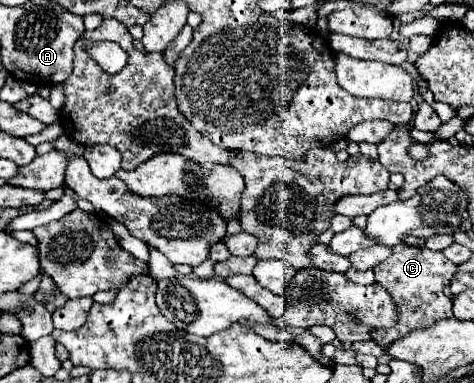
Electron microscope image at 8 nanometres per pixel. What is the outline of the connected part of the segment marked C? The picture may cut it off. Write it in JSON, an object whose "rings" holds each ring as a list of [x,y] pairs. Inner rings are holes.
{"rings":[[[404,242],[394,246],[390,258],[386,258],[386,262],[378,264],[374,268],[374,274],[376,274],[376,282],[380,286],[386,286],[386,290],[390,290],[390,296],[394,298],[394,304],[398,306],[400,318],[394,326],[390,326],[386,330],[370,330],[372,340],[378,346],[388,348],[394,340],[404,338],[412,330],[428,328],[438,320],[452,318],[452,298],[444,294],[444,286],[450,282],[450,278],[454,276],[456,270],[458,268],[442,252],[434,252],[426,246],[422,246],[422,248],[408,246]]]}

